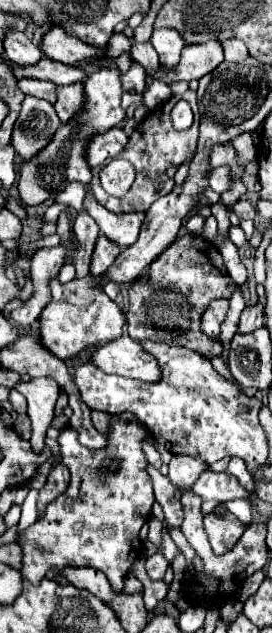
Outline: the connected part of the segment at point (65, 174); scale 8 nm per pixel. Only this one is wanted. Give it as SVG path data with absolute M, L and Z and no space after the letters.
M117 67L111 69L97 69L93 71L85 81L85 107L83 113L75 115L71 123L65 123L55 131L55 139L35 155L35 159L23 163L19 167L19 199L23 205L41 205L45 201L53 201L55 195L65 187L65 183L79 181L79 183L89 183L91 181L91 169L89 163L83 155L83 147L87 147L87 139L95 133L109 131L113 127L119 127L121 121L125 119L125 109L121 107L121 75Z

